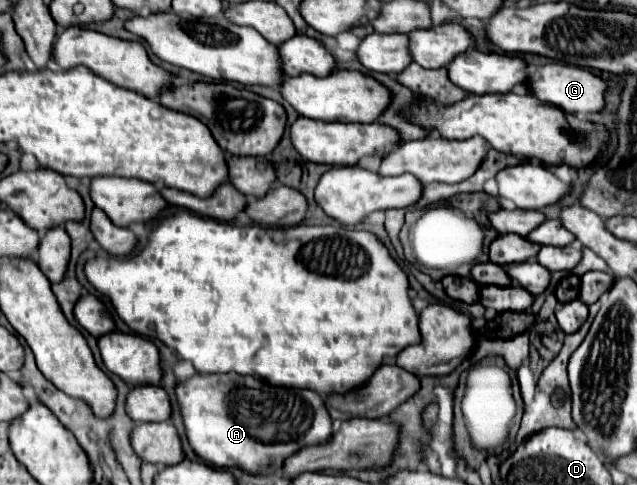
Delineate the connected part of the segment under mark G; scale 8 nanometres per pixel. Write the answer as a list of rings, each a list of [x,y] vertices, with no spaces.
[[[546,64],[546,66],[540,66],[540,70],[536,70],[530,76],[528,88],[536,98],[550,102],[562,108],[564,112],[596,114],[596,112],[602,112],[606,106],[604,96],[608,92],[608,82],[584,68],[574,68],[574,66],[564,66],[564,64]]]

